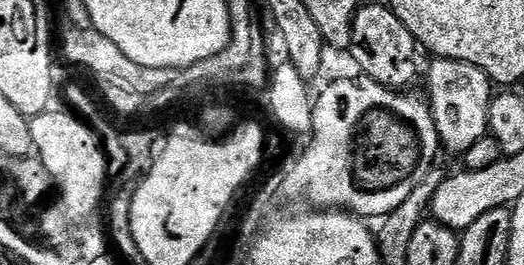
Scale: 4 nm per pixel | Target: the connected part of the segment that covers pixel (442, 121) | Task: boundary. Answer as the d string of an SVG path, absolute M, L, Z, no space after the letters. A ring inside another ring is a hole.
M444 59L431 60L426 73L426 93L436 123L441 148L455 155L461 155L476 143L476 139L487 136L490 127L490 99L492 82L490 76L480 67L472 67L467 61ZM430 96L430 97L429 97Z

